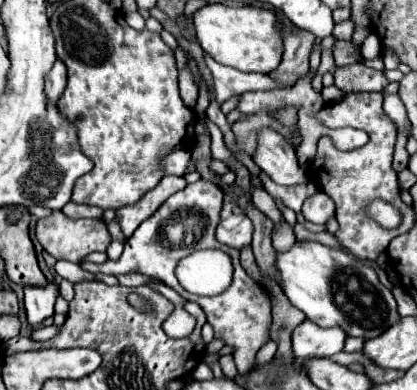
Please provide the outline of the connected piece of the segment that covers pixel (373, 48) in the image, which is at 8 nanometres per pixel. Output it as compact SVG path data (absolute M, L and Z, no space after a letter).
M368 35L366 41L362 43L362 57L364 59L378 59L382 57L382 47L380 47L380 39L376 35Z

